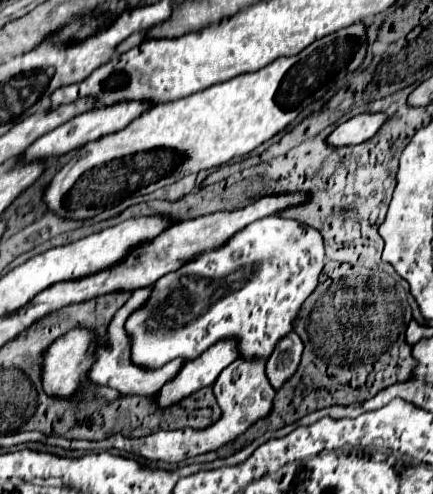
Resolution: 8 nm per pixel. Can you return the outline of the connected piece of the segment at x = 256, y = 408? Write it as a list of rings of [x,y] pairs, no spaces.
[[[242,358],[234,360],[228,368],[224,368],[220,372],[216,382],[212,384],[212,390],[214,390],[214,396],[222,408],[222,418],[216,424],[212,424],[210,428],[204,428],[204,430],[192,430],[192,428],[160,430],[160,432],[144,436],[144,438],[124,438],[124,436],[116,434],[110,438],[110,448],[132,452],[136,456],[142,456],[142,458],[154,460],[154,462],[166,462],[166,464],[182,462],[186,458],[216,450],[222,444],[234,440],[242,432],[246,432],[246,428],[250,424],[254,424],[254,420],[262,418],[270,412],[274,392],[276,392],[270,386],[270,382],[266,380],[264,362],[262,360],[242,360]]]

